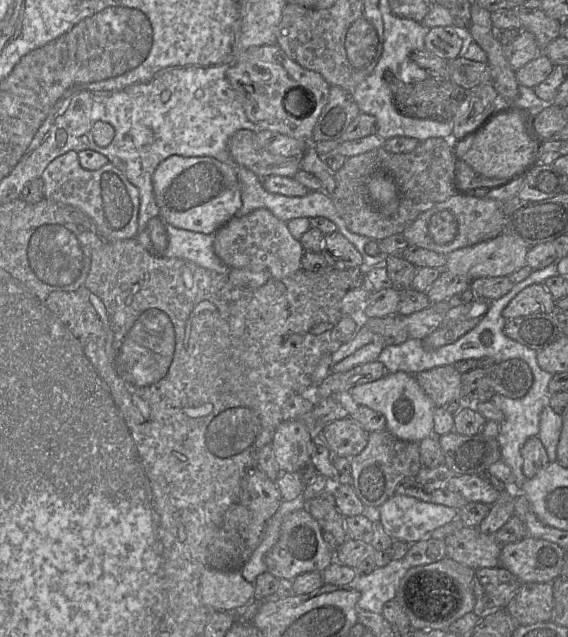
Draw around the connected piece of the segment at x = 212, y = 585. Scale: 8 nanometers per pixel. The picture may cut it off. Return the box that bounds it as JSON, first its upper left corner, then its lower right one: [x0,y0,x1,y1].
[201,567,255,611]

